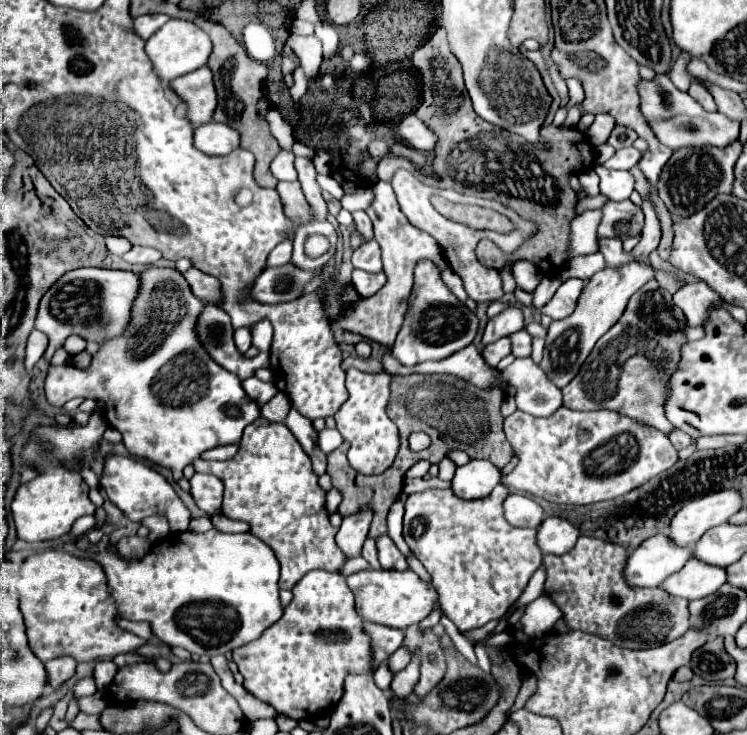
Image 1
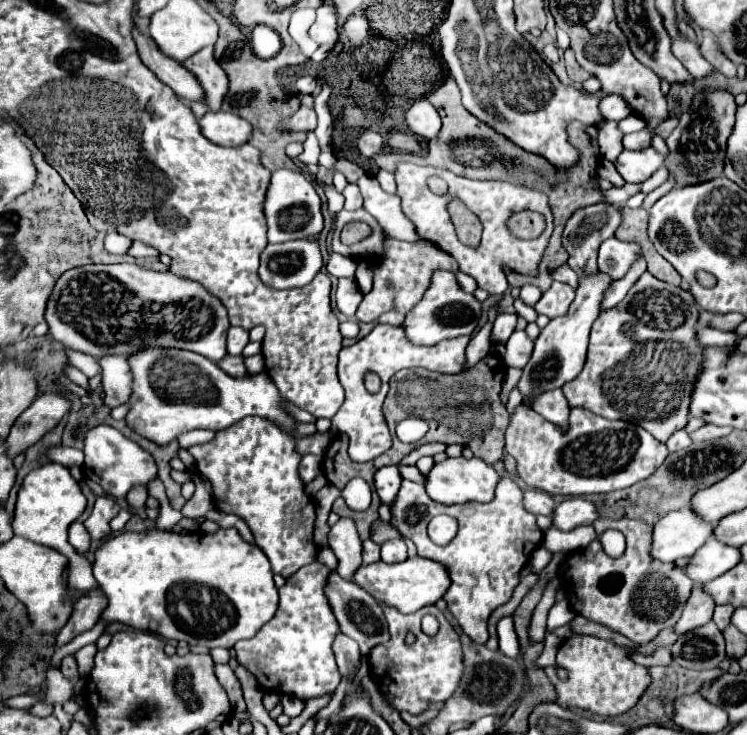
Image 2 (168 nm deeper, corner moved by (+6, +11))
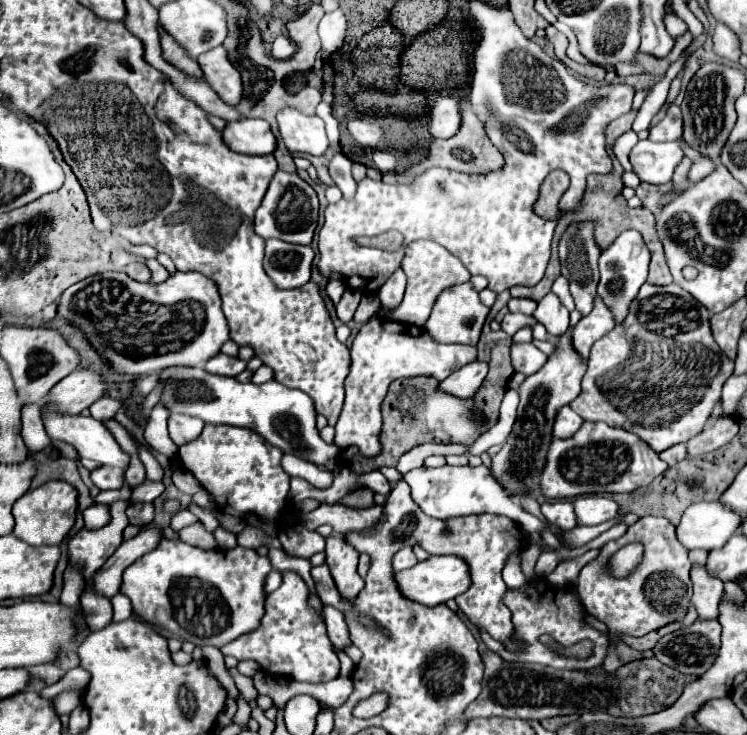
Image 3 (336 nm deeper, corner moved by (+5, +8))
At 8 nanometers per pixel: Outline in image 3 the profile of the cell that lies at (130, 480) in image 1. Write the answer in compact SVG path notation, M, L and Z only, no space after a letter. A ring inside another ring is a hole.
M45 410L43 412L43 424L45 424L45 430L47 430L49 438L73 444L81 458L91 458L91 460L97 460L97 462L103 464L101 468L91 472L91 480L93 480L93 484L99 490L113 490L113 488L121 488L123 486L123 476L125 476L127 466L129 466L129 456L117 446L113 434L101 422L97 422L91 416L59 414L59 412Z

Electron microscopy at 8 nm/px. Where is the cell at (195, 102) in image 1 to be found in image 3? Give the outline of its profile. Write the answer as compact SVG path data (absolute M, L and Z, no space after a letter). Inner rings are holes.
M217 46L197 58L201 64L201 70L205 74L205 80L211 84L211 88L231 106L237 106L241 102L241 74L227 58L227 52L223 46Z

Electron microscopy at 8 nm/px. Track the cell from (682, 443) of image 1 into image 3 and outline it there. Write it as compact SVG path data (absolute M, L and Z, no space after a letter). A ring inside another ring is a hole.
M685 444L671 446L671 448L663 450L663 452L659 452L659 458L661 458L663 462L667 462L667 466L675 466L675 464L679 464L681 460L687 458L687 448L685 448Z

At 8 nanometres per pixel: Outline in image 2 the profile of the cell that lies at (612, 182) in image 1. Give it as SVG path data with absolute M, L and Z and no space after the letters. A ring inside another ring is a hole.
M652 147L644 151L622 151L614 159L614 167L624 177L626 183L646 181L662 163L664 163L664 157Z

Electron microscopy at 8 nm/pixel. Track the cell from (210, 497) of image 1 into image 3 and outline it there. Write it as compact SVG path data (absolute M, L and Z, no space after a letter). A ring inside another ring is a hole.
M183 510L183 512L179 512L179 514L175 514L175 516L171 518L171 528L173 528L175 532L179 532L181 528L191 526L191 524L197 524L197 522L199 522L197 516L193 516L189 510Z

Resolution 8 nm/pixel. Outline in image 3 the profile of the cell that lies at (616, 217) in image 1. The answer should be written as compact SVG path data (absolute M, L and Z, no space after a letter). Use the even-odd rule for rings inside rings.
M573 224L565 230L559 242L559 258L561 258L561 274L569 280L569 290L575 300L577 310L581 316L587 316L593 310L593 300L595 300L595 288L599 282L599 270L597 270L597 258L601 250L597 248L593 240L593 224Z

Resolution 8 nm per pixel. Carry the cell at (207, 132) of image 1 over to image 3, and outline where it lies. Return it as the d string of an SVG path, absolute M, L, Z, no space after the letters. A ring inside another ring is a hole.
M239 120L227 124L223 130L223 140L233 152L241 154L273 154L277 140L265 120Z

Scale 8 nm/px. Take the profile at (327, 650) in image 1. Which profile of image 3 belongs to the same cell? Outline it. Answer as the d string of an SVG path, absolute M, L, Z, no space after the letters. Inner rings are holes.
M285 570L281 586L265 600L261 624L253 632L229 642L225 648L221 648L221 652L237 660L255 660L261 664L261 670L279 676L291 676L299 682L317 684L337 678L339 658L329 644L323 616L307 606L307 596L309 590L303 578L297 572Z

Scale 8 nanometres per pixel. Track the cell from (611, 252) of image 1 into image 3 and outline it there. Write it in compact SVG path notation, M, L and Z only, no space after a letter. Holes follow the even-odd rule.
M625 230L621 236L617 236L617 240L607 250L601 252L599 256L601 280L597 286L597 294L603 300L603 304L611 310L615 324L623 324L629 312L629 304L635 300L639 288L647 280L647 268L649 268L649 250L641 234L635 230Z

